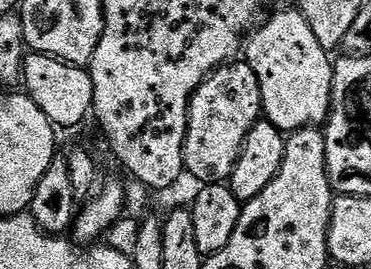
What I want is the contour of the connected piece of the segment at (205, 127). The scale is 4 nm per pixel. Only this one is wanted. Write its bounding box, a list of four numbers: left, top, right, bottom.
[183,59,262,186]

